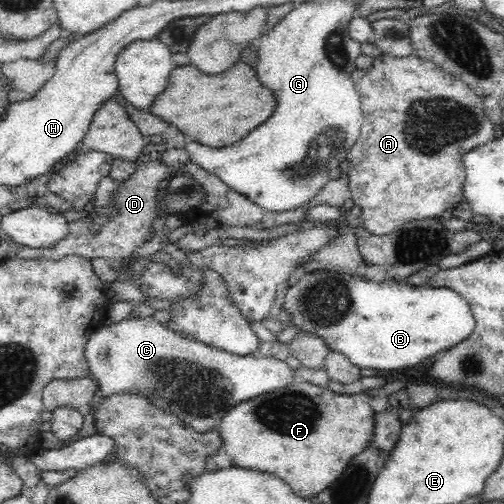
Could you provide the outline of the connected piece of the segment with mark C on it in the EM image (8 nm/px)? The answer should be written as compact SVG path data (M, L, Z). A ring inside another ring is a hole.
M132 312L123 320L108 328L110 332L94 330L85 345L86 362L90 377L97 381L101 398L114 393L132 392L142 395L158 409L176 415L184 425L190 425L196 432L211 431L221 422L223 416L236 404L254 398L276 388L288 386L292 381L293 370L284 361L274 357L264 357L258 351L246 356L230 354L220 348L207 346L194 338L180 335L179 332L166 328L153 317L134 316ZM140 388L148 388L152 396L140 394Z

